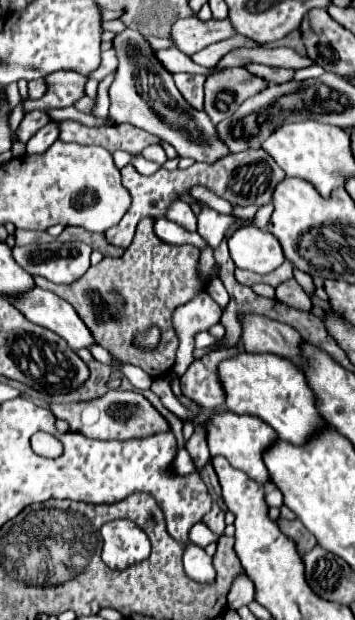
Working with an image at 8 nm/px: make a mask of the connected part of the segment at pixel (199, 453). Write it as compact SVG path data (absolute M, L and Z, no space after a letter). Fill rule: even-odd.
M201 424L201 426L197 426L195 428L195 432L193 432L193 436L187 440L187 444L185 444L185 448L189 450L189 454L193 456L193 460L195 460L195 464L197 464L197 470L211 458L209 456L209 450L207 450L207 438L205 438L205 424Z

